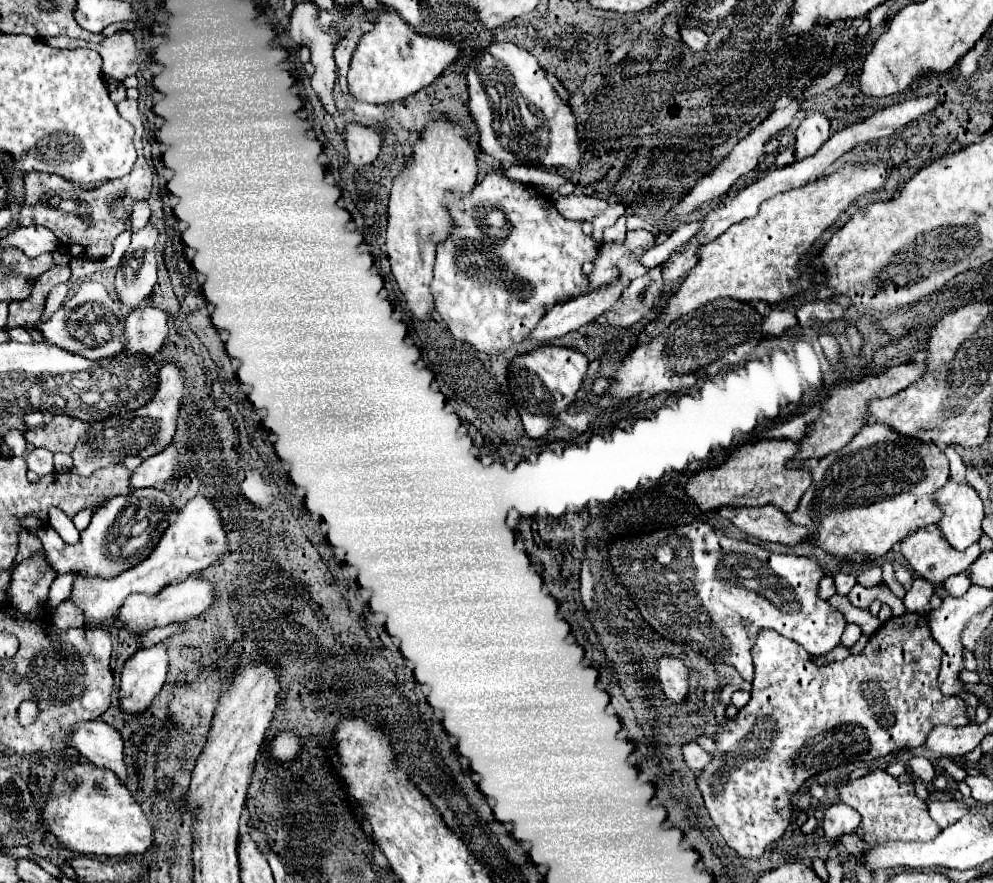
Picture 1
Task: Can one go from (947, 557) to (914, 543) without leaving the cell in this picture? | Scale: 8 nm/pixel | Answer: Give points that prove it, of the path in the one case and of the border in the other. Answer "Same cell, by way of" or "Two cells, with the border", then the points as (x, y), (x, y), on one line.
Same cell, by way of (933, 543)

